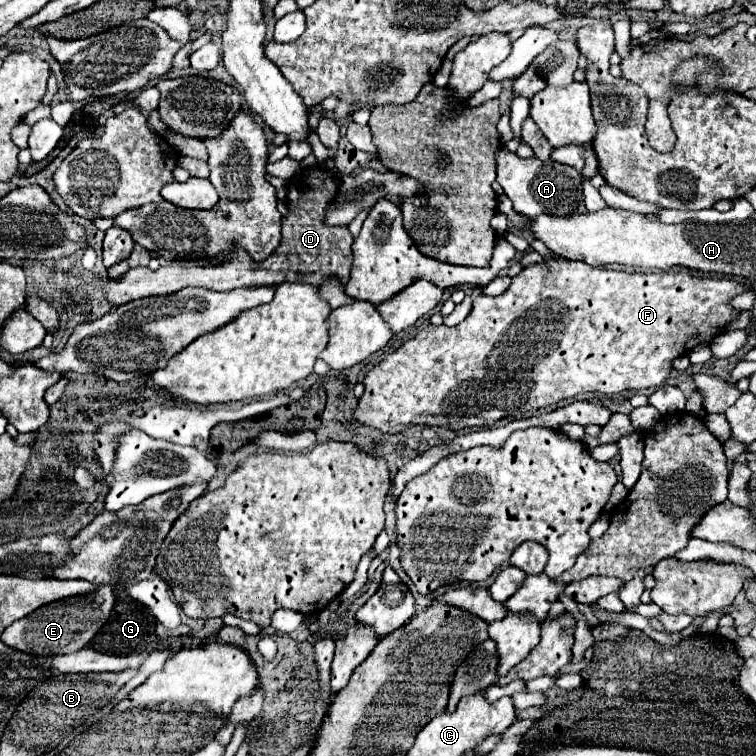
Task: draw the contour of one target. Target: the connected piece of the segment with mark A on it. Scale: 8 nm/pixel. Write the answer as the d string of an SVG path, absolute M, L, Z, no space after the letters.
M501 146L501 150L497 152L497 182L513 202L513 208L529 218L535 218L539 214L569 216L581 212L581 174L571 166L559 162L541 162L535 156L525 160Z

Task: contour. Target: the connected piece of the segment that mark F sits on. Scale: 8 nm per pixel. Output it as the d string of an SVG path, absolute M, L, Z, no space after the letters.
M565 258L557 260L545 260L547 266L529 266L521 270L513 280L511 286L499 294L499 296L485 296L477 294L473 298L473 310L471 314L455 328L449 328L445 324L441 326L427 326L421 330L413 340L407 340L401 344L393 354L389 354L385 360L381 360L375 368L369 370L365 376L365 394L359 398L359 404L353 412L353 420L365 426L371 426L375 430L385 430L383 434L399 434L405 432L411 426L423 424L423 426L443 426L449 430L461 430L471 426L489 426L499 422L501 418L513 418L521 412L539 410L551 404L557 404L561 400L573 398L577 394L585 392L603 392L603 394L617 394L623 390L643 390L643 388L657 388L665 384L669 372L671 372L671 360L677 356L687 356L697 344L711 342L719 332L723 332L725 324L731 322L739 310L735 310L729 300L735 294L745 292L747 288L733 280L711 280L711 278L695 278L689 274L671 274L671 272L647 272L647 274L627 274L617 270L605 270L605 268L593 268L585 262L569 262Z

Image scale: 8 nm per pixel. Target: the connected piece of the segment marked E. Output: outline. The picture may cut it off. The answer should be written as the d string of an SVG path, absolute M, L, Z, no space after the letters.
M103 584L95 592L95 596L77 596L69 600L59 600L47 606L41 606L33 614L13 622L3 634L1 640L25 654L33 656L57 656L57 654L69 654L75 650L81 650L89 640L99 632L99 628L109 618L111 610L115 606L113 588Z

